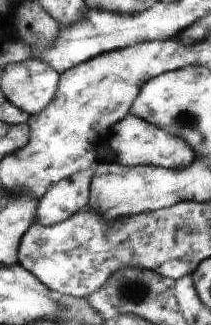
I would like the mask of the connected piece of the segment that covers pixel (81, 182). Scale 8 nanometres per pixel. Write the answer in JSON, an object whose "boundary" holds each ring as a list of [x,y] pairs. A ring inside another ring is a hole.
{"boundary":[[[92,169],[78,171],[72,177],[55,183],[45,197],[38,200],[37,222],[46,227],[58,225],[78,211],[84,211],[88,205],[92,173]]]}

